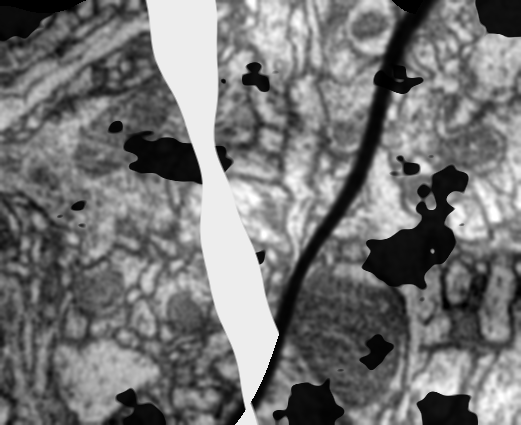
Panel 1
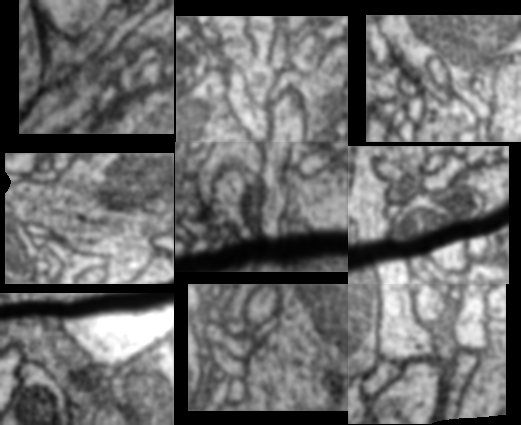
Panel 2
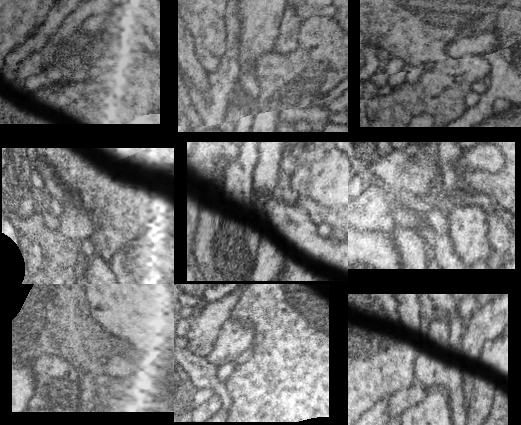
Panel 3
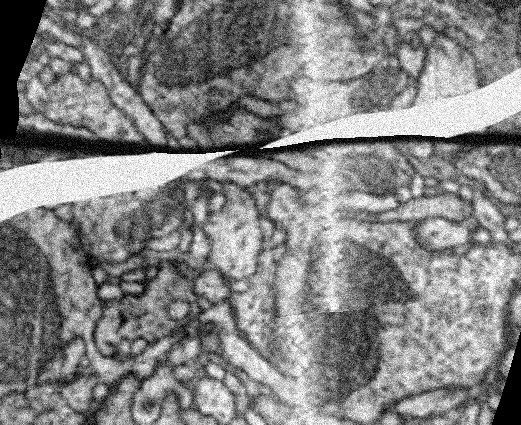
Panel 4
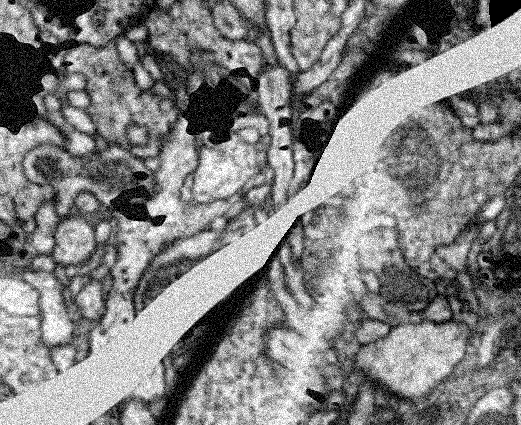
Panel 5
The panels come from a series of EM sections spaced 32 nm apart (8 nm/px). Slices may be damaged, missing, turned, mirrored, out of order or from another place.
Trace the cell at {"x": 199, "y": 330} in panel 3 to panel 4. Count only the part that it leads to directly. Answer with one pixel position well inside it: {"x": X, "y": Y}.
{"x": 450, "y": 207}

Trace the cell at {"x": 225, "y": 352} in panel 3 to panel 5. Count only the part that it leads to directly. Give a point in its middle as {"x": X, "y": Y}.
{"x": 287, "y": 349}

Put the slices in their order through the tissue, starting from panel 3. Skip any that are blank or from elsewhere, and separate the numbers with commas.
3, 4, 5, 2, 1

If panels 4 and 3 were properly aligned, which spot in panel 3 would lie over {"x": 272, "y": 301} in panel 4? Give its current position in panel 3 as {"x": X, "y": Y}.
{"x": 366, "y": 232}

